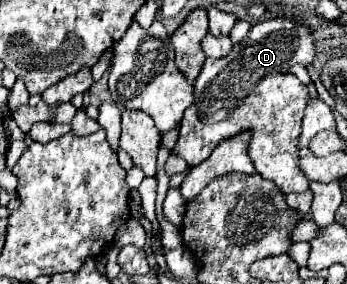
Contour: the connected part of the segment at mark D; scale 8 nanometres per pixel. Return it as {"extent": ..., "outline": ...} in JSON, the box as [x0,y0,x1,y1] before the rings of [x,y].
{"extent":[173,19,315,193],"outline":[[[269,19],[269,21],[259,21],[251,27],[247,37],[233,47],[233,51],[227,57],[221,59],[207,59],[197,81],[195,81],[195,91],[193,91],[193,105],[185,111],[183,123],[179,129],[179,139],[175,143],[173,153],[183,157],[191,167],[201,163],[203,159],[209,157],[211,149],[215,149],[221,141],[227,141],[239,133],[249,131],[249,147],[247,153],[257,169],[257,173],[269,181],[273,181],[283,193],[303,193],[309,187],[309,181],[303,177],[303,173],[297,167],[297,137],[301,131],[301,119],[305,105],[309,101],[307,87],[293,77],[289,71],[291,65],[313,65],[315,61],[315,35],[313,31],[293,19]]]}

